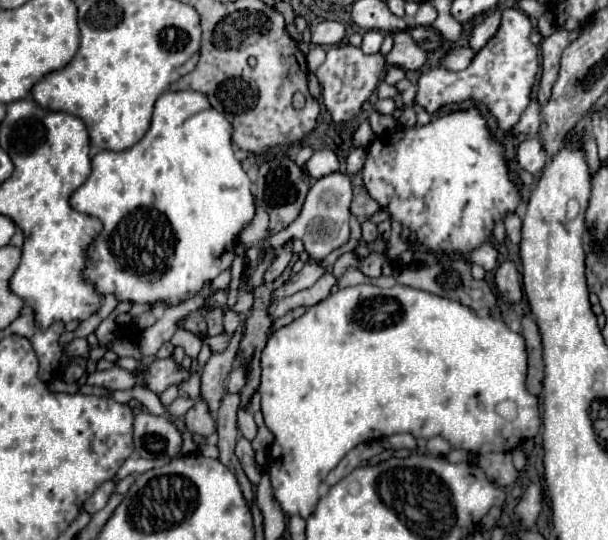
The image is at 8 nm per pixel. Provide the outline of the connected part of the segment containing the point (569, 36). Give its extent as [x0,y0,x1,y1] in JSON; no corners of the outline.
[539,29,579,105]

